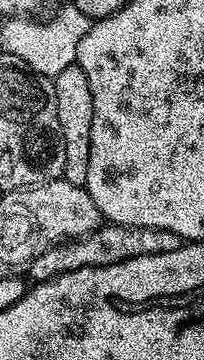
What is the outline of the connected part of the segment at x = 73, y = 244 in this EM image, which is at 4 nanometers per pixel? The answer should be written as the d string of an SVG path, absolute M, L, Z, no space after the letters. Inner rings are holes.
M103 223L89 235L77 237L74 241L62 241L60 245L46 249L44 253L37 255L37 259L31 261L25 273L32 282L38 283L53 279L62 273L77 271L81 267L105 267L121 263L125 259L137 259L141 255L161 255L165 251L177 251L184 243L183 238L173 231L157 227L129 227Z

